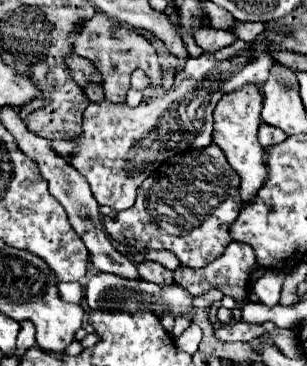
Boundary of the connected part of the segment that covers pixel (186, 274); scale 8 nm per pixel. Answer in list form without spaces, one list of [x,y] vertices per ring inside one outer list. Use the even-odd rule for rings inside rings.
[[[234,242],[226,248],[222,258],[214,260],[206,268],[198,268],[198,270],[192,270],[192,268],[186,268],[186,266],[176,268],[174,270],[174,282],[178,286],[186,288],[192,296],[200,296],[200,294],[208,292],[210,288],[218,288],[226,296],[232,296],[236,302],[240,302],[240,300],[246,300],[246,296],[248,296],[248,278],[250,278],[250,268],[254,266],[254,262],[256,262],[254,250],[246,244],[242,244],[242,242]]]

